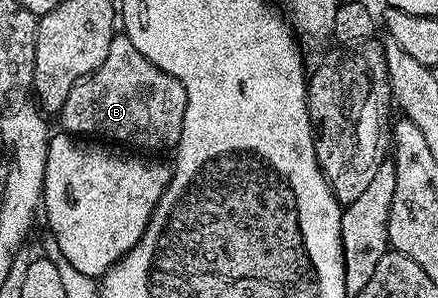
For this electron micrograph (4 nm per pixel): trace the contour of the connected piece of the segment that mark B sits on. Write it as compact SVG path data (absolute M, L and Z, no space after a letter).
M116 36L112 44L108 44L104 64L100 64L93 74L80 79L72 92L68 92L60 119L61 129L71 136L91 134L94 140L105 140L110 144L123 142L126 145L123 147L158 156L161 150L173 151L177 147L185 112L186 93L180 80L156 68L148 56L136 52L136 44L132 44L132 40Z

